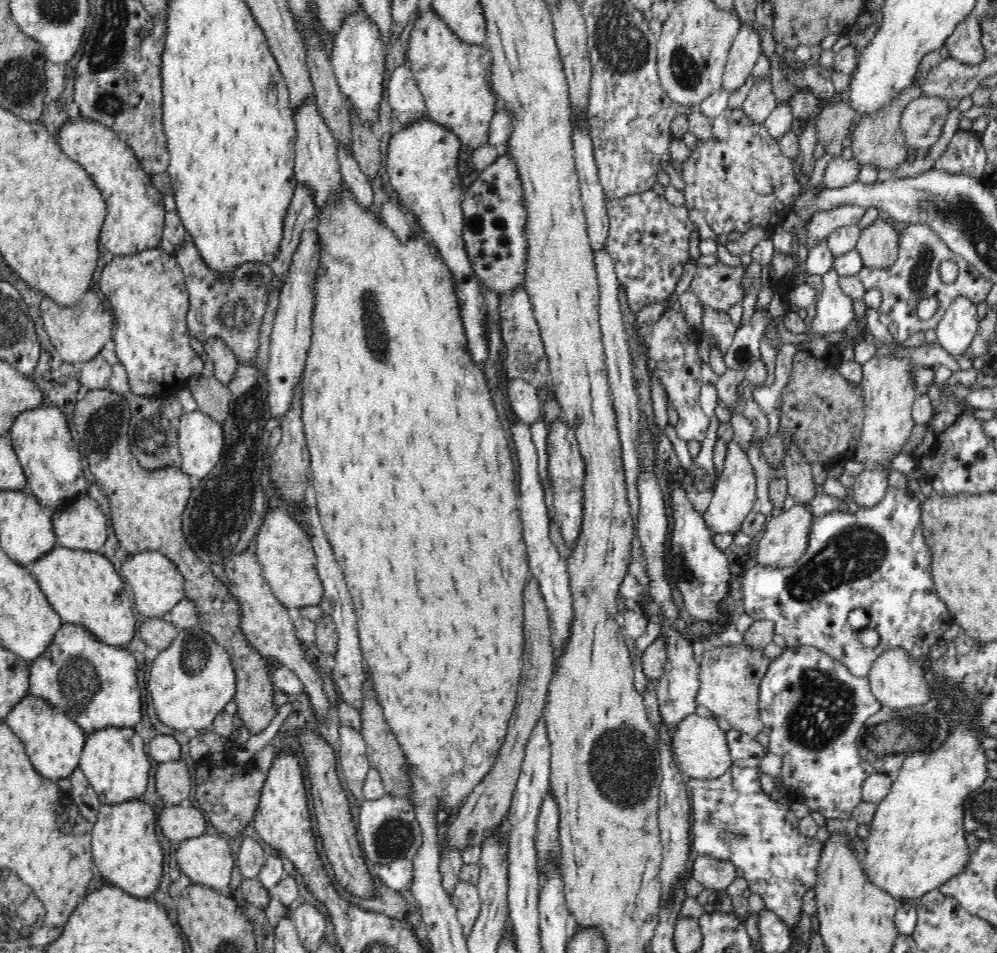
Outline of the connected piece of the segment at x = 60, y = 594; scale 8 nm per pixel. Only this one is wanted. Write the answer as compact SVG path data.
M60 545L31 563L29 571L37 580L53 609L63 623L81 624L96 639L110 646L125 648L134 636L134 612L122 578L100 550L72 551Z

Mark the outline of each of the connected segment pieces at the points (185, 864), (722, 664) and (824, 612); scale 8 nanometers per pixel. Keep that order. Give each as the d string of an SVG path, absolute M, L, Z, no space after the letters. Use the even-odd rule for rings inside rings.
M215 833L214 835L202 835L183 840L179 842L175 854L180 873L186 875L191 883L228 893L231 874L236 867L235 860L231 856L230 846L226 843L226 838L223 835Z
M745 642L737 645L721 645L707 648L699 664L699 689L697 706L706 706L714 717L722 717L732 729L755 737L763 730L758 712L759 684L773 662L761 649L754 649Z
M889 486L878 504L861 507L858 512L834 511L814 517L808 546L793 565L780 570L770 567L761 572L761 565L756 564L744 573L742 586L746 614L753 620L771 620L775 633L785 638L787 647L815 647L844 664L857 677L867 677L874 662L887 649L905 649L915 660L926 661L930 647L953 624L946 603L935 591L931 550L922 532L921 504L906 495L906 488ZM856 608L868 614L868 627L878 633L878 644L871 650L860 641L860 632L848 623L847 614Z

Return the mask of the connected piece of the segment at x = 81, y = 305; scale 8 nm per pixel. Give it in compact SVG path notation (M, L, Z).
M93 290L86 292L76 304L69 307L59 305L50 297L44 296L40 308L43 328L51 345L60 354L64 364L68 362L70 367L74 368L99 356L104 344L112 339L114 319Z

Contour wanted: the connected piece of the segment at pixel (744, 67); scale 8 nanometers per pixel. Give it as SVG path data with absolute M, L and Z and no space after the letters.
M741 25L732 44L719 88L728 93L728 96L738 90L748 80L759 56L760 36L752 26Z

